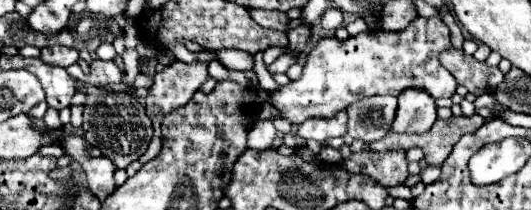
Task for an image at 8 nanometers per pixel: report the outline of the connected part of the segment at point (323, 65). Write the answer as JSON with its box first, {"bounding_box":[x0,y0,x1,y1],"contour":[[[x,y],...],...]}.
{"bounding_box":[270,17,458,125],"contour":[[[418,17],[400,33],[380,31],[380,35],[368,35],[366,31],[346,41],[326,37],[308,51],[302,77],[270,93],[270,103],[282,119],[300,125],[310,117],[332,117],[358,97],[400,95],[408,87],[422,87],[432,97],[452,97],[458,83],[438,61],[440,51],[448,47],[450,31],[440,17]]]}

